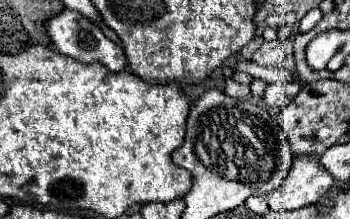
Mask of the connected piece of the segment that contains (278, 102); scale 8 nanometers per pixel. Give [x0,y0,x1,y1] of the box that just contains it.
[263,83,299,111]

